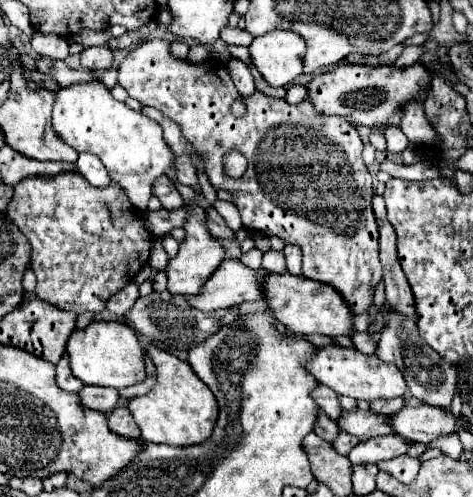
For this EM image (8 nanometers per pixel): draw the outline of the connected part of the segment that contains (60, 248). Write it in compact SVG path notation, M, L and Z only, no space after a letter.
M63 171L57 175L27 177L15 185L15 195L7 205L7 217L27 237L31 245L31 269L37 275L35 295L57 309L73 313L101 313L105 301L121 291L147 265L153 247L153 235L141 219L141 211L125 199L117 183L93 187L79 173Z

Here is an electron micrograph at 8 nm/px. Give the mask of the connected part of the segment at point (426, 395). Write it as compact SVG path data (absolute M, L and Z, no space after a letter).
M391 313L387 317L387 323L379 337L377 357L383 359L385 363L393 363L401 369L409 391L421 403L443 407L443 409L451 407L451 399L453 399L455 383L457 383L457 369L453 365L449 365L441 355L437 355L427 343L423 343L423 339L419 337L419 331L417 331L417 323L413 319L407 319L399 313Z

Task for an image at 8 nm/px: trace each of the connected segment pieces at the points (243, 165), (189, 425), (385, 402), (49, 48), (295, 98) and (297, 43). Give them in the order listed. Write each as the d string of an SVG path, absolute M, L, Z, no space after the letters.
M231 151L225 157L225 173L231 177L241 177L247 169L247 159L239 151Z
M149 345L145 351L155 361L157 385L147 395L129 401L129 411L133 413L141 429L141 439L147 443L165 443L173 447L197 445L207 441L219 415L215 395L205 383L201 383L201 379L193 373L187 361L181 361L171 353L159 351L153 345Z
M405 397L379 399L379 401L371 401L371 411L381 415L393 415L393 411L399 411L403 405L405 405Z
M33 33L31 35L31 47L45 57L53 57L53 59L65 59L69 55L69 43L65 37L59 35L43 35L43 33Z
M289 85L285 99L289 99L291 103L301 103L303 99L307 99L307 87L305 85Z
M269 31L249 47L253 65L273 87L285 87L303 73L305 39L293 31Z

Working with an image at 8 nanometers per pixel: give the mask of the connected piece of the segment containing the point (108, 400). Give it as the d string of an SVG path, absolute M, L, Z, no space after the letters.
M85 385L79 391L81 403L93 411L101 411L101 413L109 413L117 407L119 403L119 391L111 389L111 387L95 387L95 385Z

